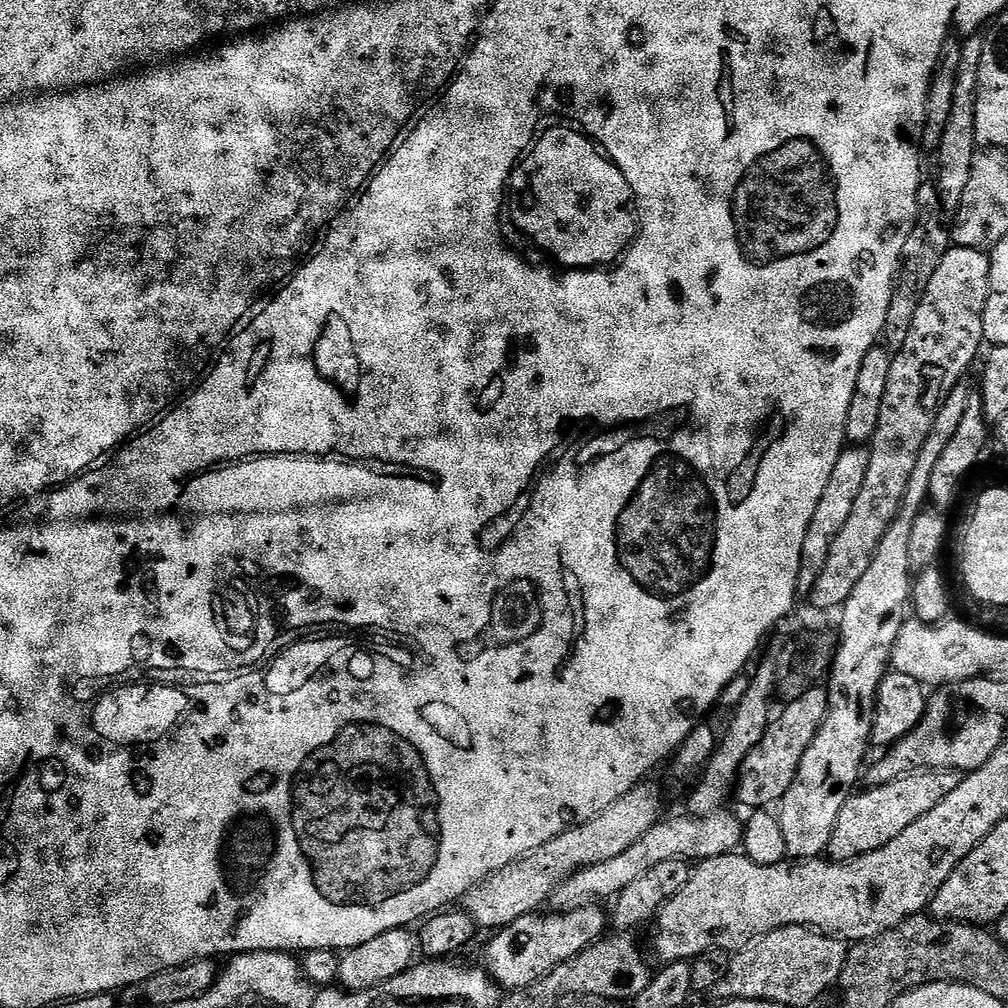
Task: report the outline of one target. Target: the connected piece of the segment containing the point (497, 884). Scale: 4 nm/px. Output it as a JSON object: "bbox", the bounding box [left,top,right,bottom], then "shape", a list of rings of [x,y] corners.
{"bbox":[462,782,664,929],"shape":[[[641,782],[635,784],[618,802],[606,806],[602,814],[590,818],[585,824],[576,824],[567,828],[562,834],[550,838],[550,842],[542,842],[534,850],[530,850],[522,858],[510,862],[510,866],[502,866],[502,870],[494,870],[482,882],[470,886],[470,890],[462,898],[463,911],[476,923],[477,929],[505,928],[523,916],[531,916],[551,897],[554,889],[575,872],[594,866],[598,862],[610,862],[610,858],[618,858],[646,834],[662,819],[664,812],[664,796],[656,784]]]}

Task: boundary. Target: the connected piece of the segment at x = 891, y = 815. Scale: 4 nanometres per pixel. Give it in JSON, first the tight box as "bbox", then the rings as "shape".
{"bbox":[826,768,962,862],"shape":[[[934,768],[923,772],[914,772],[894,782],[886,782],[886,786],[864,788],[853,794],[846,806],[838,814],[838,822],[834,822],[834,834],[830,834],[830,842],[826,853],[827,859],[833,862],[853,860],[862,854],[870,854],[874,850],[882,850],[886,842],[894,842],[902,830],[914,826],[922,814],[930,814],[942,798],[948,797],[962,778],[961,773],[949,768]]]}

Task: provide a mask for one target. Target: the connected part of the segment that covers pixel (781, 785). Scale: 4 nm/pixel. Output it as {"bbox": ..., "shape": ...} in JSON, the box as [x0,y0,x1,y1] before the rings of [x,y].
{"bbox":[734,687,828,810],"shape":[[[805,687],[784,708],[784,713],[777,715],[766,730],[766,738],[746,754],[746,762],[742,762],[740,773],[734,789],[735,799],[740,799],[748,810],[768,810],[779,805],[780,799],[790,790],[794,778],[798,774],[798,766],[802,766],[802,758],[806,750],[810,750],[810,742],[818,734],[822,722],[828,713],[828,690]]]}

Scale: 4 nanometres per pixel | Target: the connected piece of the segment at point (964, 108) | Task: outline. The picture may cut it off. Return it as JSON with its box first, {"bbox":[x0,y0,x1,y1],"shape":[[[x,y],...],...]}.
{"bbox":[934,36,984,214],"shape":[[[969,36],[962,44],[962,62],[958,62],[958,82],[954,85],[954,106],[950,109],[950,119],[946,121],[946,130],[938,149],[940,169],[936,172],[934,183],[945,213],[955,214],[960,208],[962,194],[966,194],[966,185],[970,182],[972,159],[976,157],[976,87],[978,87],[978,70],[982,62],[984,36]]]}

